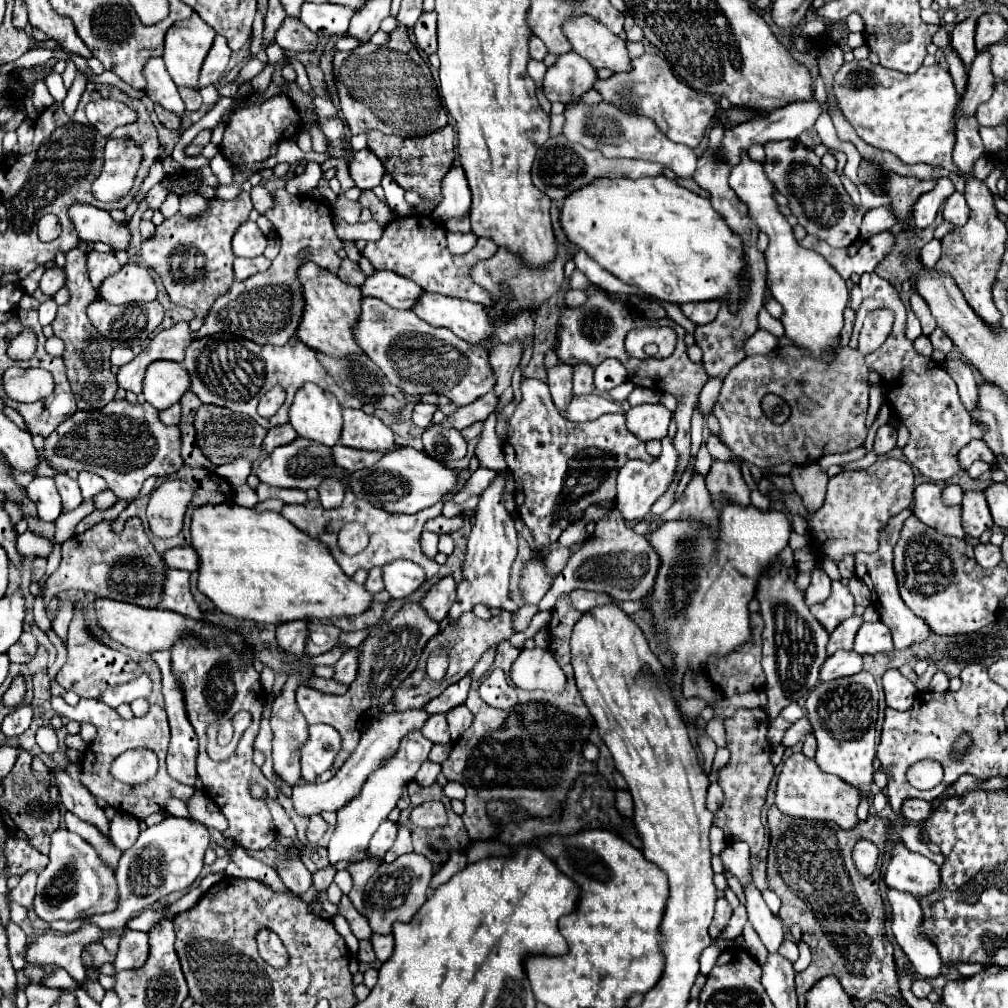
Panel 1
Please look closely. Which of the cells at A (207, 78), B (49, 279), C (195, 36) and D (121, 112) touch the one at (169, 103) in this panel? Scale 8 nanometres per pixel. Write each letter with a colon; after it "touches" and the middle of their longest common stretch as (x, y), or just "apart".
A: apart
B: apart
C: touches (168, 71)
D: apart

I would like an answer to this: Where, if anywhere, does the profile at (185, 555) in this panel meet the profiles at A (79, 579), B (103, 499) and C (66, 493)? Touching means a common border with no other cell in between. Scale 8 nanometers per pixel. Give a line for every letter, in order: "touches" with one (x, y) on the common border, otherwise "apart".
A: touches (163, 561)
B: apart
C: apart

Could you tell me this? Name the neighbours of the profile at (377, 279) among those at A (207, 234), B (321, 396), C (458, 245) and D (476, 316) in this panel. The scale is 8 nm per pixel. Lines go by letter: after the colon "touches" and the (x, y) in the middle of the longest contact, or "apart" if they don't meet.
A: apart
B: apart
C: apart
D: touches (415, 299)

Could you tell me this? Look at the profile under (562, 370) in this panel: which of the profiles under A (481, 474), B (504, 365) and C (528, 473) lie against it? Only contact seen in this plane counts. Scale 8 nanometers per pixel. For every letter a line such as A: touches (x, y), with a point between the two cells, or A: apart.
A: apart
B: apart
C: touches (552, 399)

